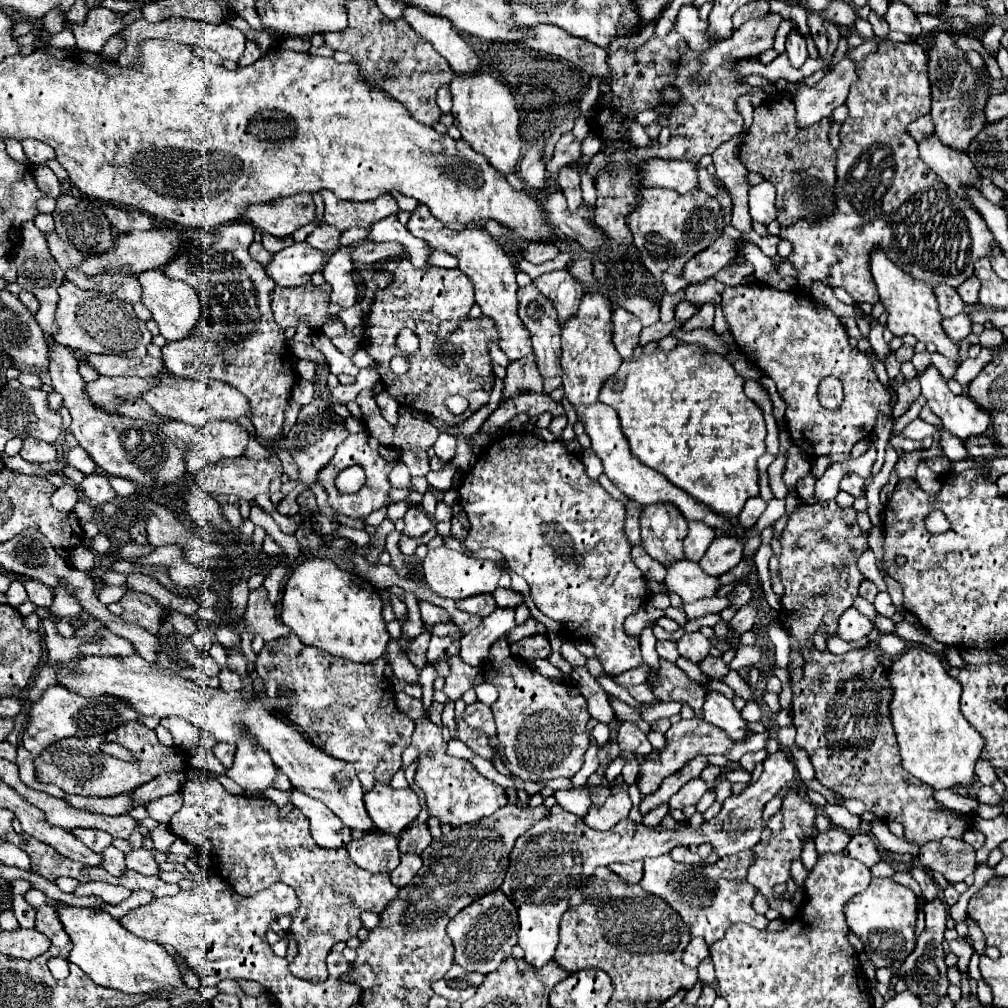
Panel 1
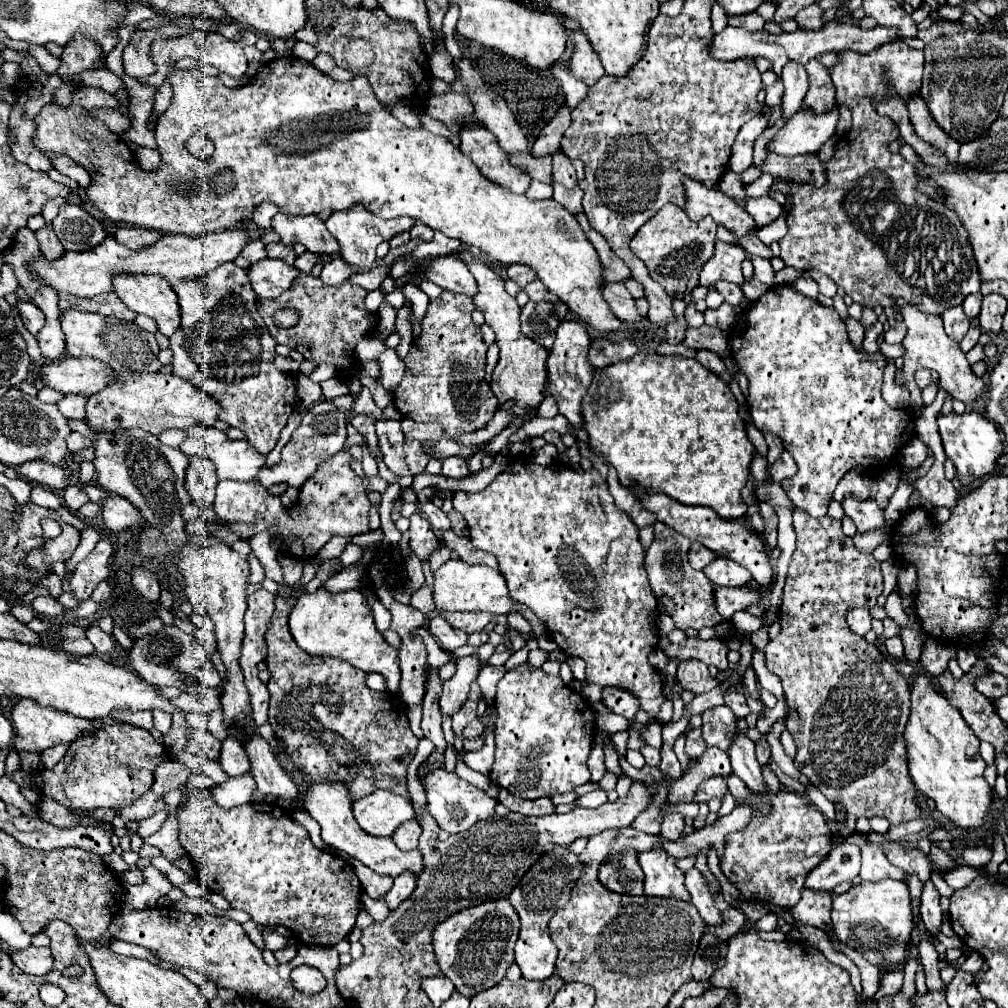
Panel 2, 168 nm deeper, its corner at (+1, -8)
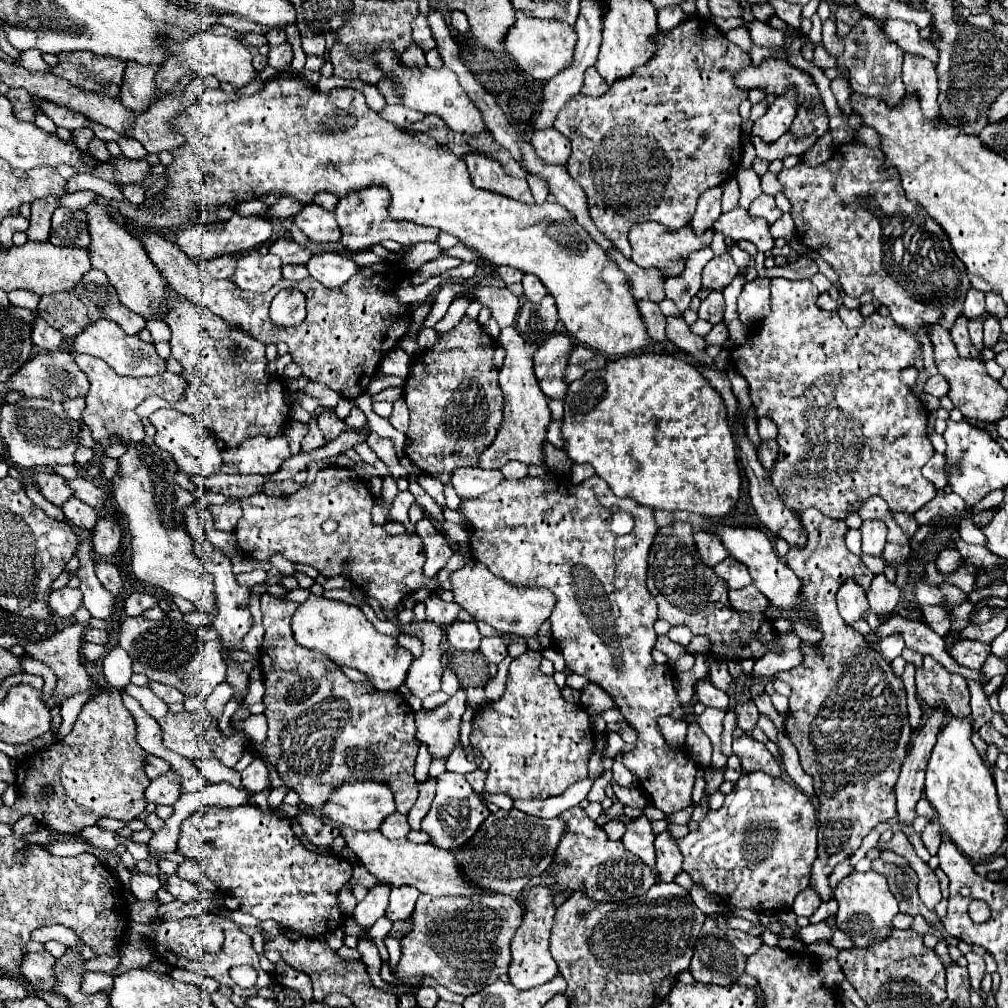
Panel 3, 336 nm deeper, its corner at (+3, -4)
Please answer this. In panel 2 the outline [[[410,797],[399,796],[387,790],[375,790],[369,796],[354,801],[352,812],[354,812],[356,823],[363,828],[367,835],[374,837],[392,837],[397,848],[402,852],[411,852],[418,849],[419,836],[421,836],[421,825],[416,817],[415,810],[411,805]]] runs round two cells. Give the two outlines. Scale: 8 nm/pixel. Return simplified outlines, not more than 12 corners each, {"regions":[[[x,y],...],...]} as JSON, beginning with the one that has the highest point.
{"regions":[[[380,789],[354,801],[367,835],[386,839],[417,818],[410,797]],[[408,820],[396,828],[393,842],[402,852],[418,849],[421,825]]]}

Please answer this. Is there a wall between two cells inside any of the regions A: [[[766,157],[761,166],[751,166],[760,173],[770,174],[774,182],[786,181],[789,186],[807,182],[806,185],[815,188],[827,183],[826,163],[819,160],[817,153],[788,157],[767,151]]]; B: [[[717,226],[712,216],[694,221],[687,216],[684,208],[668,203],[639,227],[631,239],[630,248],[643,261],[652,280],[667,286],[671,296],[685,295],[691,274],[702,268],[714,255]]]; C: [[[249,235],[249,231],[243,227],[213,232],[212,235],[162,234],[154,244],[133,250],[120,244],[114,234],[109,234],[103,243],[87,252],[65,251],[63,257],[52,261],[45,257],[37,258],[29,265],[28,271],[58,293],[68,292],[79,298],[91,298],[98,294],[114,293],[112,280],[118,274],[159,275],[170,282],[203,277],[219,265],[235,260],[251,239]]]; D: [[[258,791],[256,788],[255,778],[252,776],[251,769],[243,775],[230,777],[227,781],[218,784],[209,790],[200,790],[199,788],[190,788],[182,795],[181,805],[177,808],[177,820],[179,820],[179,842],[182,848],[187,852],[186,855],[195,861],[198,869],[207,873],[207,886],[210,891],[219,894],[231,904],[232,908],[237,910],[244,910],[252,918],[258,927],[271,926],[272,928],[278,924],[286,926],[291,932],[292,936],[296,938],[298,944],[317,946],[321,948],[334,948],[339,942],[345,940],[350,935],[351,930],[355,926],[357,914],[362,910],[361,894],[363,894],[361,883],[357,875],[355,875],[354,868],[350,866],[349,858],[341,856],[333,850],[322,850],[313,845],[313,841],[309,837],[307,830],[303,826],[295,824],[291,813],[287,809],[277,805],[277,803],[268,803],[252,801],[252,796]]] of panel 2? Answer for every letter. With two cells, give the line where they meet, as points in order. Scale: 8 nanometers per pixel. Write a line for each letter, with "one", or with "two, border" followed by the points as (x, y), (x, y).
A: one
B: one
C: one
D: two, border (211, 791), (211, 796), (221, 807), (235, 807), (251, 801)

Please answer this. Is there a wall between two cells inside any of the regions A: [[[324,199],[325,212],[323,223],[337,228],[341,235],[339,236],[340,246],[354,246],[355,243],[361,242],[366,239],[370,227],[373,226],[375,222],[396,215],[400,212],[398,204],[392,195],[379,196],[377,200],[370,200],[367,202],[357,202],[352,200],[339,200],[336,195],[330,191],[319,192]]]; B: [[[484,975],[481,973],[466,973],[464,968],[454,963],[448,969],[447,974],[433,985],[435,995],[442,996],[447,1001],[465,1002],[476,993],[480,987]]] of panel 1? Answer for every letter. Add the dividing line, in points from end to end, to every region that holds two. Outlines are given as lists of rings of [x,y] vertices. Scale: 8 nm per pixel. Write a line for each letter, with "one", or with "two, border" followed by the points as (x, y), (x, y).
A: two, border (369, 227), (353, 226), (341, 234)
B: one

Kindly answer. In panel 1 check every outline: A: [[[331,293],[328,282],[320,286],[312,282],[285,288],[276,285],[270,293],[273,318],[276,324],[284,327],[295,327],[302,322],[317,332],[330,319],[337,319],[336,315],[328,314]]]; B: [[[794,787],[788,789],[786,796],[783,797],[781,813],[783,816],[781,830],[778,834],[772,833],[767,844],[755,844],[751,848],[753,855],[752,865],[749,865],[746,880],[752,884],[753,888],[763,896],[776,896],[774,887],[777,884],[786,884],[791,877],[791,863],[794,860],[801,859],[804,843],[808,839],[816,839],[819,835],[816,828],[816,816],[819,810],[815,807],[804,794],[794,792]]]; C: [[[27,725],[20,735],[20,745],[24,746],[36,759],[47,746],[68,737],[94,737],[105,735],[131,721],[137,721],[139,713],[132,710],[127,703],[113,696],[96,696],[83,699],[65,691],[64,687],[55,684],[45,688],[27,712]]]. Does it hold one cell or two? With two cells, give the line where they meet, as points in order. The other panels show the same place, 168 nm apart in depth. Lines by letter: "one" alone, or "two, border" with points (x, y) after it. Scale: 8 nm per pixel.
A: one
B: one
C: one

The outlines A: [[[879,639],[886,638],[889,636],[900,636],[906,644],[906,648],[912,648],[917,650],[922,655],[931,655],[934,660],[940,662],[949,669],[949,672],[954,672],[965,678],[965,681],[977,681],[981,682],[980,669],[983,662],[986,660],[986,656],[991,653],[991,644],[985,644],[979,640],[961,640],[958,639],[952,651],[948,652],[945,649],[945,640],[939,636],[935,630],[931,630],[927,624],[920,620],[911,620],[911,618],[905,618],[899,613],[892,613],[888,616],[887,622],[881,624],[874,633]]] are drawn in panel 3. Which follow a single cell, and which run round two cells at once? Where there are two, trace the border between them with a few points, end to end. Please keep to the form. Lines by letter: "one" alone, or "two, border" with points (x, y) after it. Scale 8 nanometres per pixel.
A: two, border (950, 652), (951, 656), (964, 667), (979, 669)

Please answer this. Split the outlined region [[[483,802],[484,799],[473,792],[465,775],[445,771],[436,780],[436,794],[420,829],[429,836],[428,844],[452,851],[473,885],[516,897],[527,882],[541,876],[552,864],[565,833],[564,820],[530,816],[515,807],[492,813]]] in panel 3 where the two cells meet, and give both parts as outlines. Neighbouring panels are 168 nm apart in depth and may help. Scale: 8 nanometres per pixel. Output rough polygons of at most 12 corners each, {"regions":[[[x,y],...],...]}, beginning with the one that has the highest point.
{"regions":[[[465,775],[436,780],[420,825],[428,844],[463,848],[492,813]],[[499,809],[452,850],[473,885],[516,897],[552,864],[562,818]]]}

